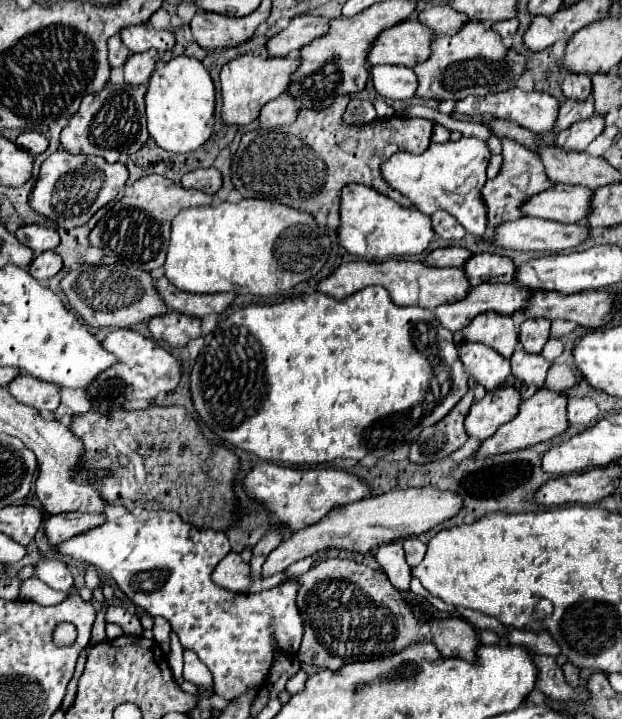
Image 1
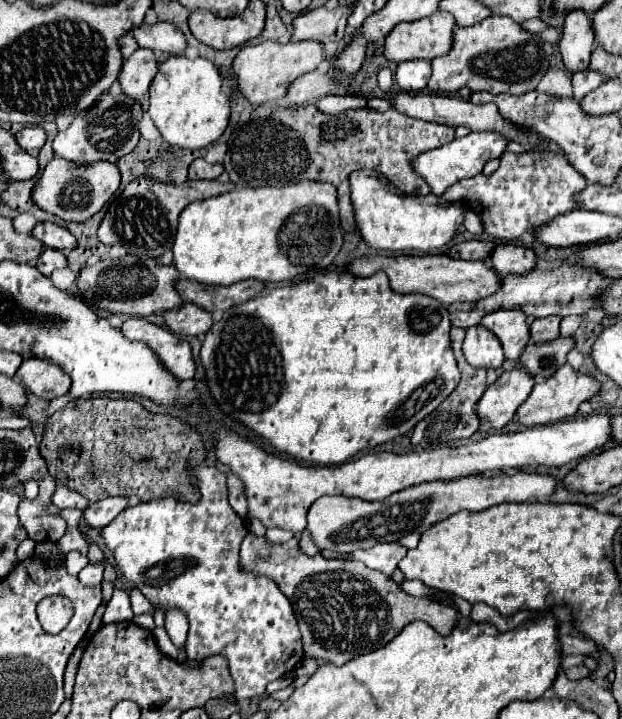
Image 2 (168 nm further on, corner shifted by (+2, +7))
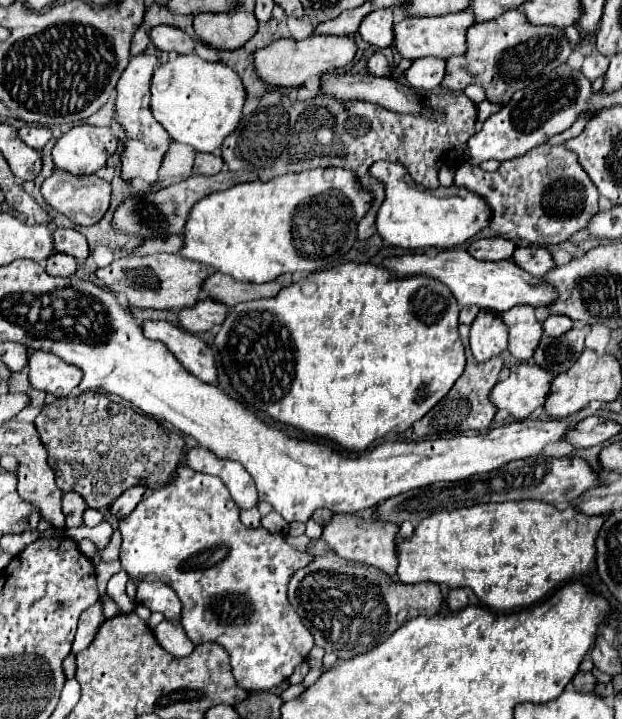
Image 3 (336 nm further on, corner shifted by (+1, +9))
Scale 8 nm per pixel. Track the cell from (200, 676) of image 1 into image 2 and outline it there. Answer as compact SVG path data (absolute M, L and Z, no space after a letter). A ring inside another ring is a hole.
M166 611L166 631L172 639L172 643L180 649L186 645L186 633L188 633L188 619L184 617L182 611Z

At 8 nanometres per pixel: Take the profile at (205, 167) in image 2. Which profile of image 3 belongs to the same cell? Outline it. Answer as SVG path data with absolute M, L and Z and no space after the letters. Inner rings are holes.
M197 153L193 173L197 175L215 175L223 169L223 159L213 153Z

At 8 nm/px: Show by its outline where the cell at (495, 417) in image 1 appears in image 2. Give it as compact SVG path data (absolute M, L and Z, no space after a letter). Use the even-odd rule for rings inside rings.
M526 369L504 371L476 403L476 415L492 429L502 429L528 399L534 387L534 377Z

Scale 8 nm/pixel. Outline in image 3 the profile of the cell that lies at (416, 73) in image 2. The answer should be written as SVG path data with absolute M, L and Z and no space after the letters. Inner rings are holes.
M433 57L417 59L405 71L407 83L413 89L419 89L419 91L429 91L429 89L439 87L443 77L445 77L445 61L443 59L433 59Z

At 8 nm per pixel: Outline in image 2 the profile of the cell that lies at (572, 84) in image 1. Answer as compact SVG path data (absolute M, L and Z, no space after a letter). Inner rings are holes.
M572 11L566 15L562 39L558 43L564 67L570 73L584 71L590 65L590 53L594 49L594 35L590 29L590 13Z

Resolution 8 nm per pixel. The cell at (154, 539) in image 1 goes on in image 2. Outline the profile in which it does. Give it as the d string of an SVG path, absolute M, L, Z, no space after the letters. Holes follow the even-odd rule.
M208 465L196 467L194 473L200 487L200 501L196 505L182 503L172 497L138 503L134 507L126 507L112 523L102 527L100 537L112 551L126 581L130 581L154 607L180 609L186 613L190 623L190 633L186 639L188 659L206 659L212 655L226 657L236 699L262 697L270 681L292 671L302 659L298 623L288 597L284 597L272 579L240 573L238 569L238 551L246 535L246 523L228 503L226 475Z

